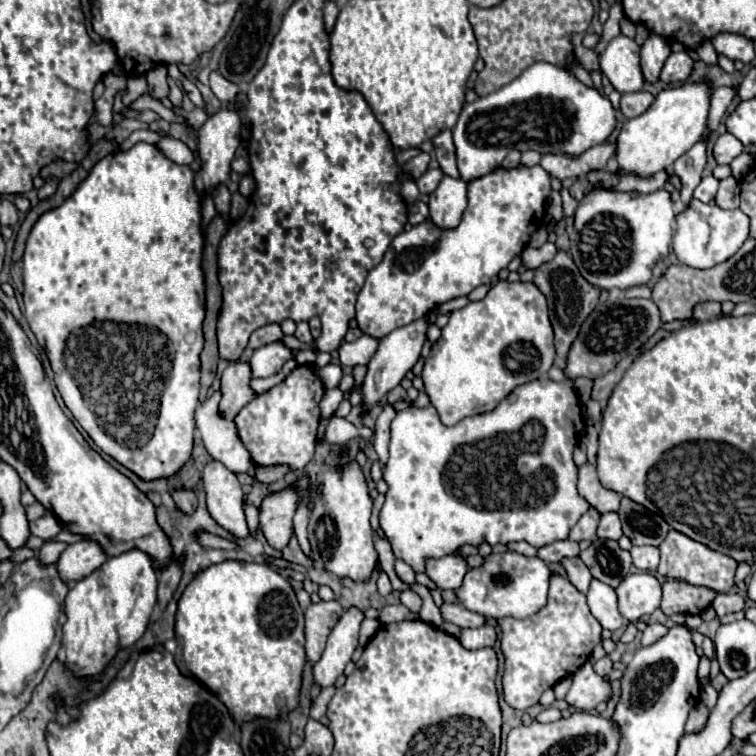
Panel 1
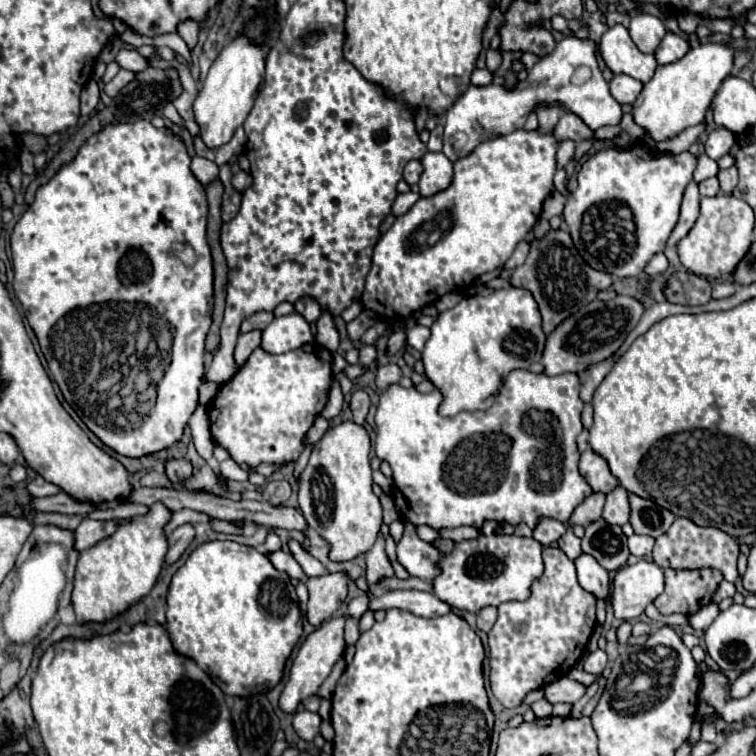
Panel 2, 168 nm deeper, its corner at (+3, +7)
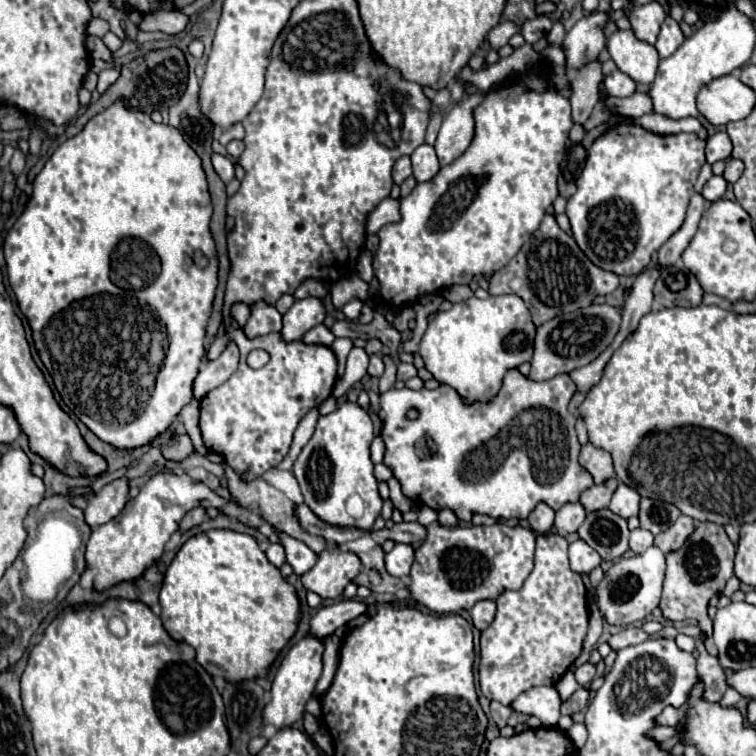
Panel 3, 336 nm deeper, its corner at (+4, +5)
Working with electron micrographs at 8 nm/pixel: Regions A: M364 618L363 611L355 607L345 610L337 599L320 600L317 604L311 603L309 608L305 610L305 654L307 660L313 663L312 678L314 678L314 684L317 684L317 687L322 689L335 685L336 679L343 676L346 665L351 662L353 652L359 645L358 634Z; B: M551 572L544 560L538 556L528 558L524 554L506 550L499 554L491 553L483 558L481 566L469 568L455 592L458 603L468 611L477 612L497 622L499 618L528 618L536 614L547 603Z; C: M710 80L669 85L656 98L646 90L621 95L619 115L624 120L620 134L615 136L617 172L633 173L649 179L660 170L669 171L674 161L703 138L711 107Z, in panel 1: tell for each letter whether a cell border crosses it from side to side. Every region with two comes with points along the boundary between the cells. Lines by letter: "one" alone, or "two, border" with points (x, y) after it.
A: two, border (345, 610), (329, 631), (323, 650), (319, 658), (313, 663)
B: one
C: two, border (654, 97), (648, 107), (642, 112), (624, 120)

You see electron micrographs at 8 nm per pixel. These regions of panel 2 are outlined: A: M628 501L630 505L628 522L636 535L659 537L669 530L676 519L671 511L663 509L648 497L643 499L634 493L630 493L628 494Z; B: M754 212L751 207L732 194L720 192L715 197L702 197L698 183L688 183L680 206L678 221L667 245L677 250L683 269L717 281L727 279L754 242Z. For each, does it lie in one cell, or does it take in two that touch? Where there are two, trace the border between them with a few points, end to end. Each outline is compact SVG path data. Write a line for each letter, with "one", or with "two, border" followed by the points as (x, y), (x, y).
A: one
B: two, border (700, 198), (697, 218), (692, 227), (674, 247)

